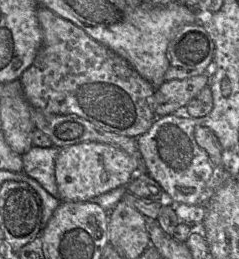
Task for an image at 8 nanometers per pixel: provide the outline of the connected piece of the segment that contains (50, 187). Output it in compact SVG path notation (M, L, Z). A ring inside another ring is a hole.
M32 146L22 155L23 172L35 179L49 194L58 198L58 188L55 178L55 160L59 148Z

